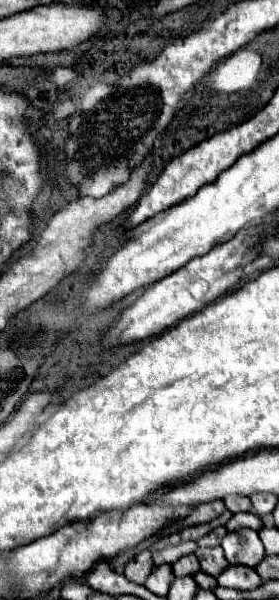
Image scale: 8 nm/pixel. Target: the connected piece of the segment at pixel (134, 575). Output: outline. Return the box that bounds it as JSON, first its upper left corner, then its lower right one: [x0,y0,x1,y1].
[125,550,153,584]

